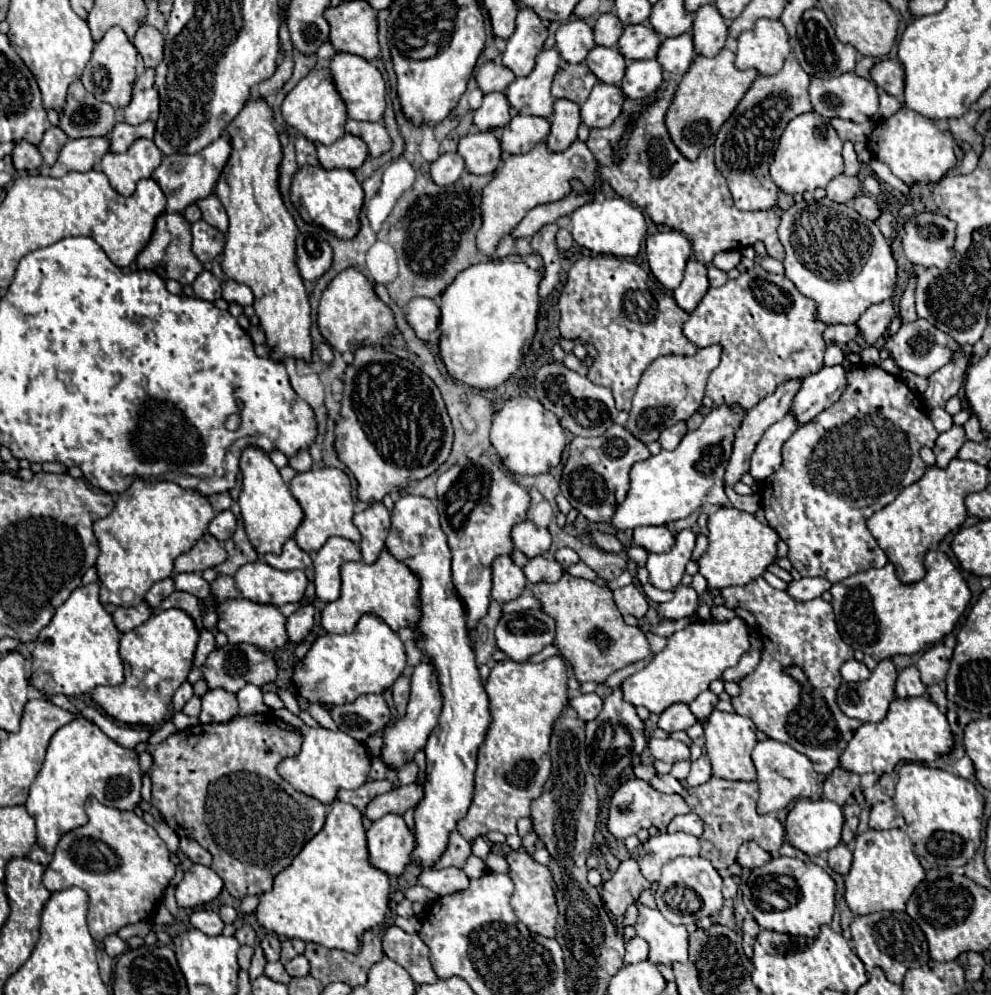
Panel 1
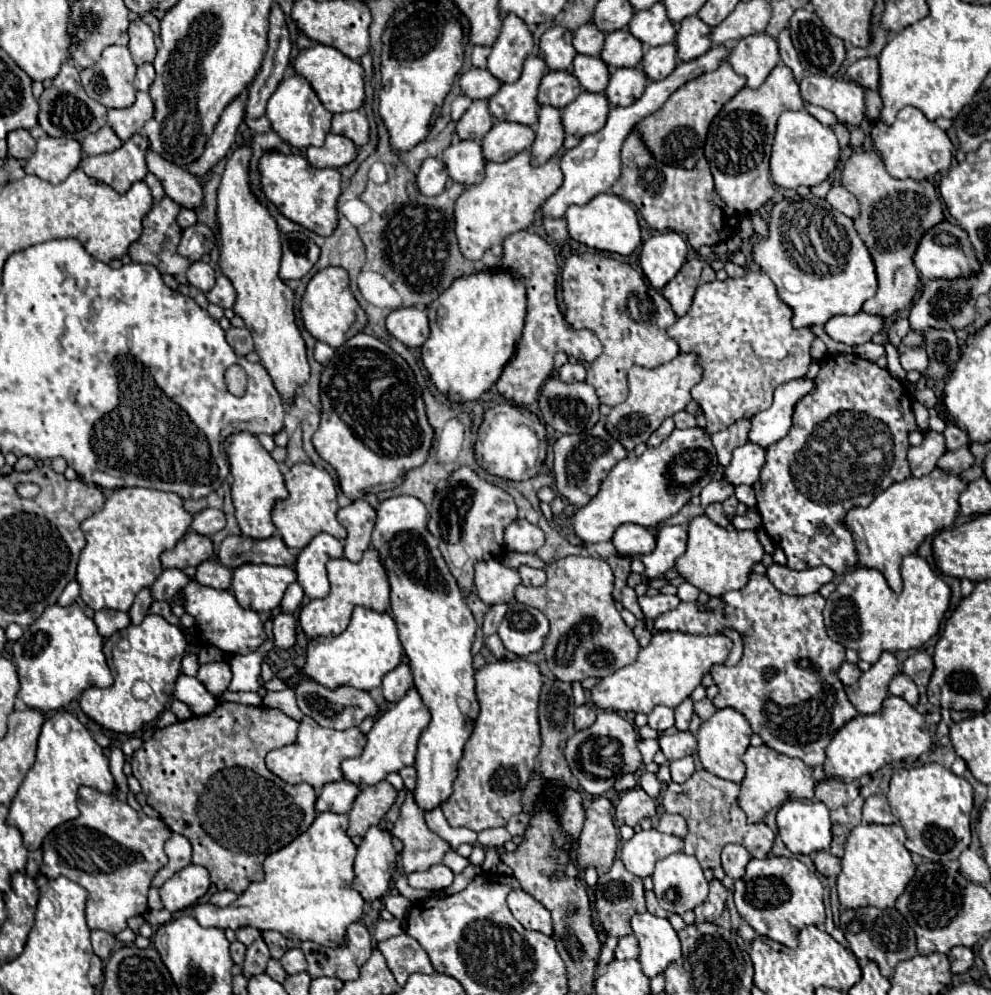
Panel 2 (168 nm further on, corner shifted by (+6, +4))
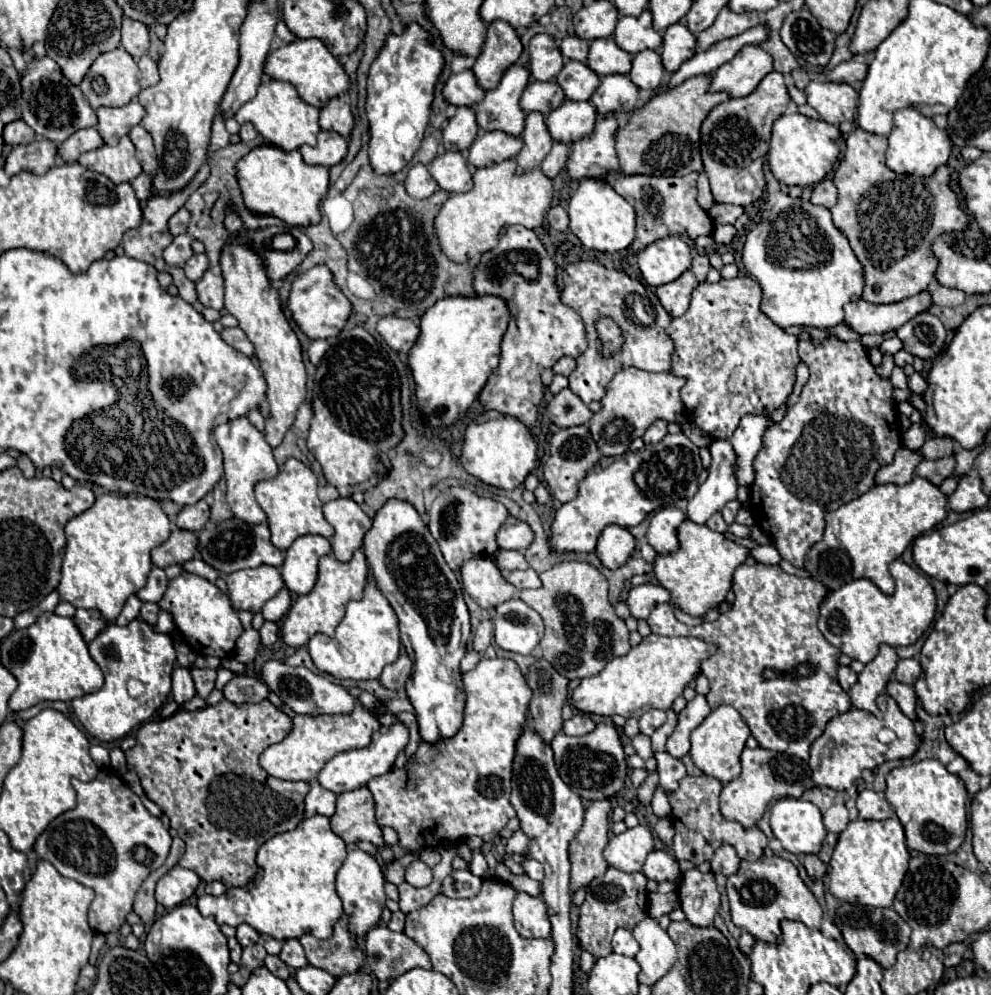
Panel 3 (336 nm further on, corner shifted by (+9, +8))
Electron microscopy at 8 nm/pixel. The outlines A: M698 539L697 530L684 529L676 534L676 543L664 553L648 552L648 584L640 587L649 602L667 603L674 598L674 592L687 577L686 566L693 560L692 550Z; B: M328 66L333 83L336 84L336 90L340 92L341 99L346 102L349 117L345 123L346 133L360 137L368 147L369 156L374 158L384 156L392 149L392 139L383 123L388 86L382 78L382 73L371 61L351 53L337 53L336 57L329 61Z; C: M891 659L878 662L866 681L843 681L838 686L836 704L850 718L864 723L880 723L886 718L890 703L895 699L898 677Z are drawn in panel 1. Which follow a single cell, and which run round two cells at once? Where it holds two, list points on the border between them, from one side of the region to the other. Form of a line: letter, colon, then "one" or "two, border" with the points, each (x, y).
A: two, border (649, 583), (662, 591), (674, 591)
B: two, border (349, 118), (366, 120), (382, 122)
C: one

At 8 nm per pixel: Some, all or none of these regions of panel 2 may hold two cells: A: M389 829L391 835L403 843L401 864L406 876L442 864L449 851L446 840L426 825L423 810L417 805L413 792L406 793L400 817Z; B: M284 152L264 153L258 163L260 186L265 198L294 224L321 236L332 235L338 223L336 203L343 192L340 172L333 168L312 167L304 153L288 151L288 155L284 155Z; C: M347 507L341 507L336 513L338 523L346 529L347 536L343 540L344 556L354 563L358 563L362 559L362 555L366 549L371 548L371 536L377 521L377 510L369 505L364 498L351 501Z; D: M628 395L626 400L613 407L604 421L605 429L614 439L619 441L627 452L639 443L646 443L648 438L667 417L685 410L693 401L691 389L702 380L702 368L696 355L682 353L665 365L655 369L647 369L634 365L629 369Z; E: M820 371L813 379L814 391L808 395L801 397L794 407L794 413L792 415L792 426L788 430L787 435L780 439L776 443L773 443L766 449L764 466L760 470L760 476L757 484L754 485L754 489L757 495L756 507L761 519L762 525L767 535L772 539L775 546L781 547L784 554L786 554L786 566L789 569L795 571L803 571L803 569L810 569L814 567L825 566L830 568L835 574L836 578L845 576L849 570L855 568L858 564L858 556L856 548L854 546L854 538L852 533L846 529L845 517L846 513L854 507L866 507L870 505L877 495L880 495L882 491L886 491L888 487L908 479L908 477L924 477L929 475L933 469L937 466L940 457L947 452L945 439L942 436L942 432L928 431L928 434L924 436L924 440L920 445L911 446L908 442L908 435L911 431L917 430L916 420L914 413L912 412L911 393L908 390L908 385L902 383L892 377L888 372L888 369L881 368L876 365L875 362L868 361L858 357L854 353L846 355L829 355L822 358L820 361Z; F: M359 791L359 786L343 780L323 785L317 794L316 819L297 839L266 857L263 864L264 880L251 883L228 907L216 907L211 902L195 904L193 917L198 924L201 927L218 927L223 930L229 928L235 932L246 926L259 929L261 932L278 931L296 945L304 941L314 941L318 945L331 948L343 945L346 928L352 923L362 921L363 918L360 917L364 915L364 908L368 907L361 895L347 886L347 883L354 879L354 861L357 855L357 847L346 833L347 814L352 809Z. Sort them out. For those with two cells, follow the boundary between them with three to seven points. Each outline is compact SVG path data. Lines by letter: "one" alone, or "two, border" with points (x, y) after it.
A: one
B: one
C: one
D: one
E: two, border (910, 445), (906, 457), (911, 475)
F: two, border (317, 814), (329, 810), (346, 815)

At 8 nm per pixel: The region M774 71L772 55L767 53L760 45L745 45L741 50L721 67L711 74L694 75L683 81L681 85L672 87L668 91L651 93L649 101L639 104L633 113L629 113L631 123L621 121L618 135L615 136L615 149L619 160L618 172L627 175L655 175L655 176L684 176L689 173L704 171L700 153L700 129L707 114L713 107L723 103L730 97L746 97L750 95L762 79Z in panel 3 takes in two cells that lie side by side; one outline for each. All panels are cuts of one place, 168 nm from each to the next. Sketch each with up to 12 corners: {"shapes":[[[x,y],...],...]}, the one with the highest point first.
{"shapes":[[[745,45],[710,74],[710,90],[746,97],[771,71],[772,55]],[[694,75],[621,121],[618,172],[704,171],[700,129],[729,99]]]}

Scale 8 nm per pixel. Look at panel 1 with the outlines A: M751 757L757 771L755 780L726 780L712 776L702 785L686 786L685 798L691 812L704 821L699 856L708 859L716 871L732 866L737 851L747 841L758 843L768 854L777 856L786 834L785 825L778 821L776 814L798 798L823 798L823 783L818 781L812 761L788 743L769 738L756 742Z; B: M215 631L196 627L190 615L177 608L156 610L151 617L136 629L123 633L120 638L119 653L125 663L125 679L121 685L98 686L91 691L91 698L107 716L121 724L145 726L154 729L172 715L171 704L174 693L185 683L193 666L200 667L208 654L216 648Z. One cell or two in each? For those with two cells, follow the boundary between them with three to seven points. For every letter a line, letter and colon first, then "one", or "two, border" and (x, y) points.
A: two, border (754, 780), (759, 788), (756, 809), (760, 813), (775, 814)
B: two, border (200, 630), (193, 659), (195, 665)

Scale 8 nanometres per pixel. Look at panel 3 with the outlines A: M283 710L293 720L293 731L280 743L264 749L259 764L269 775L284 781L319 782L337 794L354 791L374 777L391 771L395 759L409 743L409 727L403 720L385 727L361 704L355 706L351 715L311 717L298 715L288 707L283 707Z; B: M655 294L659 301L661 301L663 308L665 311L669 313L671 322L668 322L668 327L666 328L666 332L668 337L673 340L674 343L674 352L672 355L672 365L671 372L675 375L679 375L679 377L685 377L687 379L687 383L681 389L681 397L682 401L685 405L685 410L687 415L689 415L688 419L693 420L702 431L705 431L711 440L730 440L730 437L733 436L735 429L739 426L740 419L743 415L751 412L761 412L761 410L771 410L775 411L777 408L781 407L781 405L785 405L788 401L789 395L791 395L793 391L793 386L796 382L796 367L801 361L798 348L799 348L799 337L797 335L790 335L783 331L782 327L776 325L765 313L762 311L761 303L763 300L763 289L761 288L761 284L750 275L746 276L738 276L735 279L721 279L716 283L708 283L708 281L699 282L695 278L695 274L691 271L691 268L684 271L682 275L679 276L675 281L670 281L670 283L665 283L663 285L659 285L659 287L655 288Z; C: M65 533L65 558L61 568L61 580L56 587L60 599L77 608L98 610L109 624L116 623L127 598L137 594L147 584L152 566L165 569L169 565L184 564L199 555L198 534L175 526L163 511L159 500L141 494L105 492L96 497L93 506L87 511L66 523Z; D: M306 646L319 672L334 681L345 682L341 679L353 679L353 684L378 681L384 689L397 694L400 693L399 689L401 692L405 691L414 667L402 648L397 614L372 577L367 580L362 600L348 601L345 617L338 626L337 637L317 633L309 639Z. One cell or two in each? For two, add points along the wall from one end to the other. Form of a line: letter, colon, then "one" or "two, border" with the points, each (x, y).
A: two, border (380, 724), (371, 734), (366, 746), (335, 754), (320, 769), (316, 781)
B: two, border (700, 282), (692, 289), (690, 302), (686, 310), (672, 318)
C: two, border (173, 523), (167, 538), (150, 553), (152, 565)
D: two, border (402, 650), (392, 662), (382, 669), (378, 680)

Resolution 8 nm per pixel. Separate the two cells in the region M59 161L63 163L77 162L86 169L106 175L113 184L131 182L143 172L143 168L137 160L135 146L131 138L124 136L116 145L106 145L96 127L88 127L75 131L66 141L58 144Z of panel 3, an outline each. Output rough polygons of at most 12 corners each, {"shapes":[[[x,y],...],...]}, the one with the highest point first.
{"shapes":[[[96,127],[58,144],[59,161],[76,162],[104,142]],[[128,136],[82,153],[76,162],[113,184],[143,172]]]}

